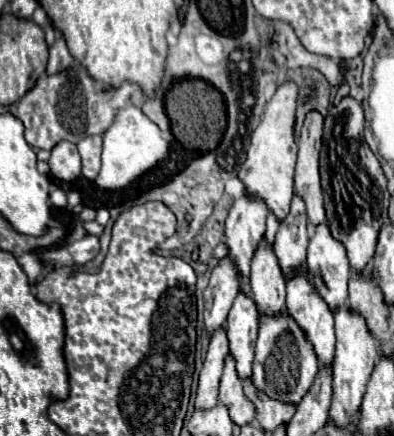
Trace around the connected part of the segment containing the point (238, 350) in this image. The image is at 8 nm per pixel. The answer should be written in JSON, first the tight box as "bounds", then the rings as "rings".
{"bounds":[227,293,259,379],"rings":[[[239,293],[227,317],[227,337],[231,345],[231,355],[237,363],[237,373],[241,379],[251,377],[251,365],[255,357],[255,333],[259,329],[259,313],[255,301],[249,295]]]}

